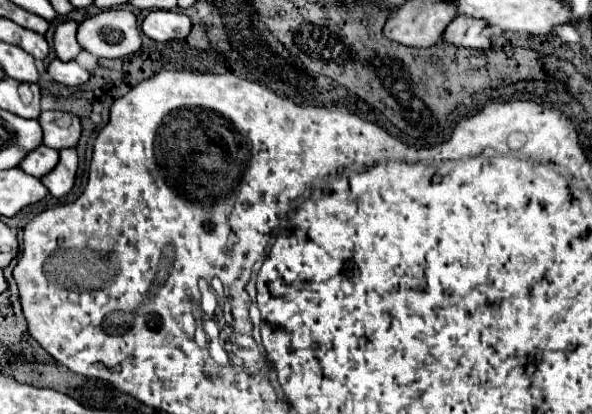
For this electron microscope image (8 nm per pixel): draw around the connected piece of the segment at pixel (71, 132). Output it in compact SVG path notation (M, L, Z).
M43 111L39 115L39 125L43 129L43 143L51 149L75 147L81 135L79 117L65 111Z

